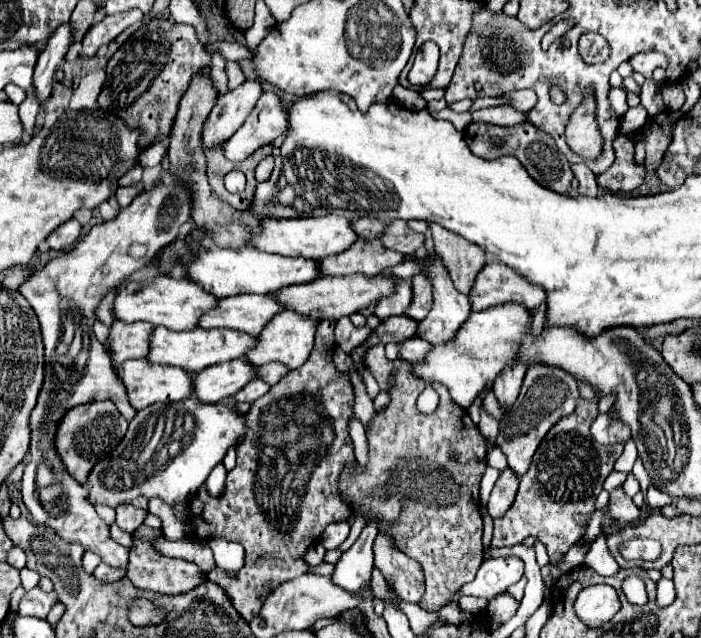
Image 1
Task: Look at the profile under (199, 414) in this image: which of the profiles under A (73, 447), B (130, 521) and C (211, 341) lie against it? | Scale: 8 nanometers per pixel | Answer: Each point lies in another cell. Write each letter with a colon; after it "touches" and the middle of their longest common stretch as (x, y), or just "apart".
A: touches (108, 453)
B: touches (123, 503)
C: apart

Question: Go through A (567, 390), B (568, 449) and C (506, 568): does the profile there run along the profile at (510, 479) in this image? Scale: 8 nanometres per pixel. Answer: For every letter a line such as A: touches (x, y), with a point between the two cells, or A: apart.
A: touches (514, 471)
B: touches (513, 500)
C: apart

